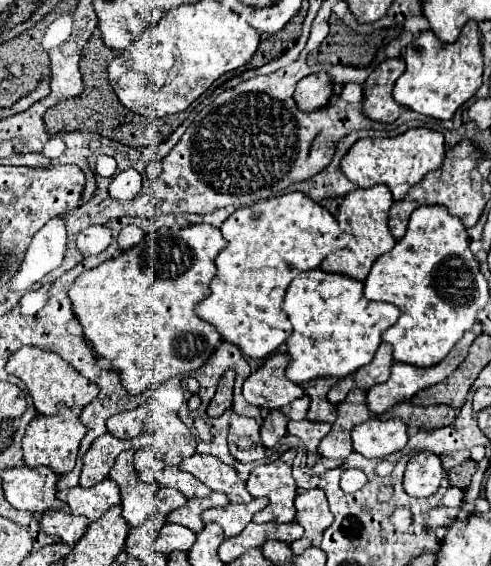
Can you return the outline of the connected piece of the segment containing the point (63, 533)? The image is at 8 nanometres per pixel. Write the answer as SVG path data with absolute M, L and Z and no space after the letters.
M48 511L40 519L40 527L44 533L58 537L62 543L68 545L76 543L84 535L88 523L90 521L86 517L76 517L68 511Z

